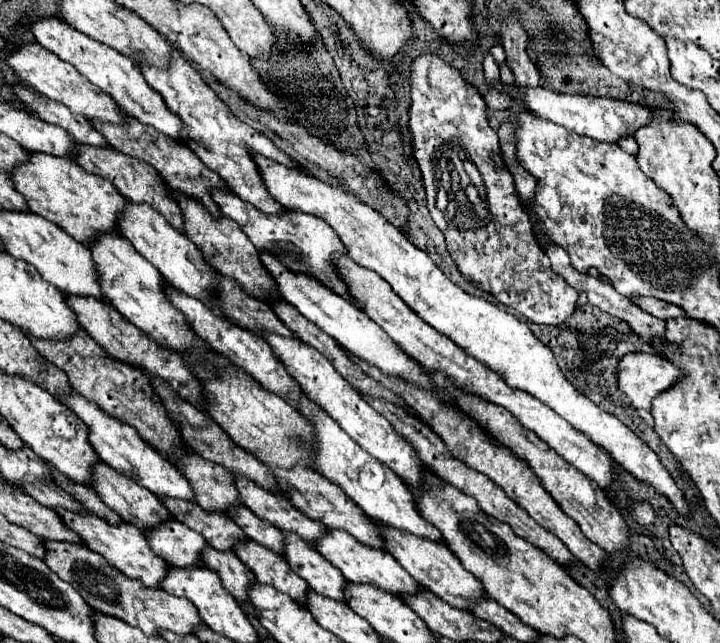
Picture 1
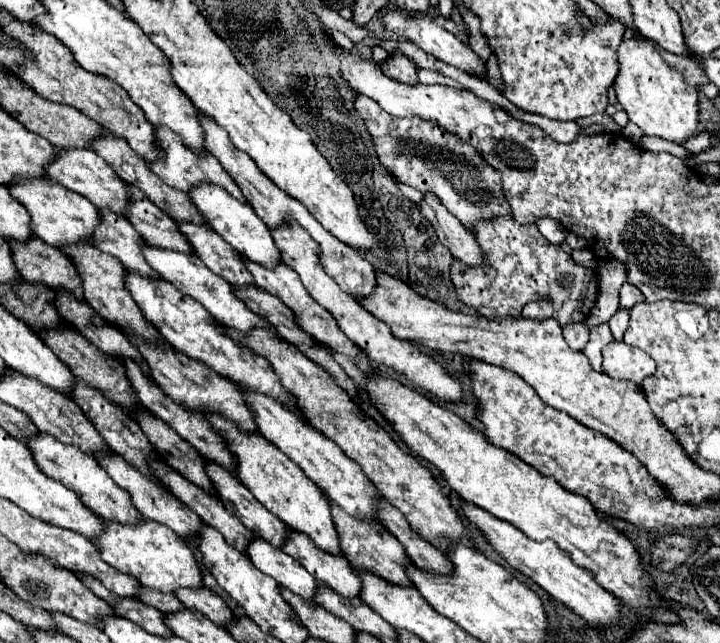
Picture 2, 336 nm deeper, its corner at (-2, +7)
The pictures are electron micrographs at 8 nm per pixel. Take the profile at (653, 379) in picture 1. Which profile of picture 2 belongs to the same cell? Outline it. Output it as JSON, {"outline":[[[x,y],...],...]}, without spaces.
{"outline":[[[612,341],[602,351],[602,369],[612,379],[628,379],[640,385],[646,377],[654,375],[656,363],[650,355],[642,353],[638,347],[630,347],[624,341]]]}

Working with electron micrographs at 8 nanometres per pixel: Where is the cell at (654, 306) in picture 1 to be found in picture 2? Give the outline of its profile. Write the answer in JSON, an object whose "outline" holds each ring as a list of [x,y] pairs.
{"outline":[[[624,283],[620,287],[620,307],[622,309],[632,309],[636,303],[642,303],[642,301],[644,301],[644,295],[634,285]]]}

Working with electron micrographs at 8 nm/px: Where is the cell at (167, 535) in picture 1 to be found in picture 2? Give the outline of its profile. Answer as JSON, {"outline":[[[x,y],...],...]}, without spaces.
{"outline":[[[38,433],[34,439],[28,441],[30,451],[34,453],[34,459],[38,463],[38,467],[52,479],[60,481],[62,485],[66,485],[68,489],[72,489],[82,503],[92,509],[96,515],[100,515],[106,521],[118,521],[124,525],[132,525],[132,523],[140,523],[142,515],[138,513],[138,509],[132,505],[130,495],[118,487],[108,473],[98,465],[98,461],[82,451],[78,451],[78,447],[72,445],[64,445],[60,441],[56,441],[52,435],[46,433]]]}

